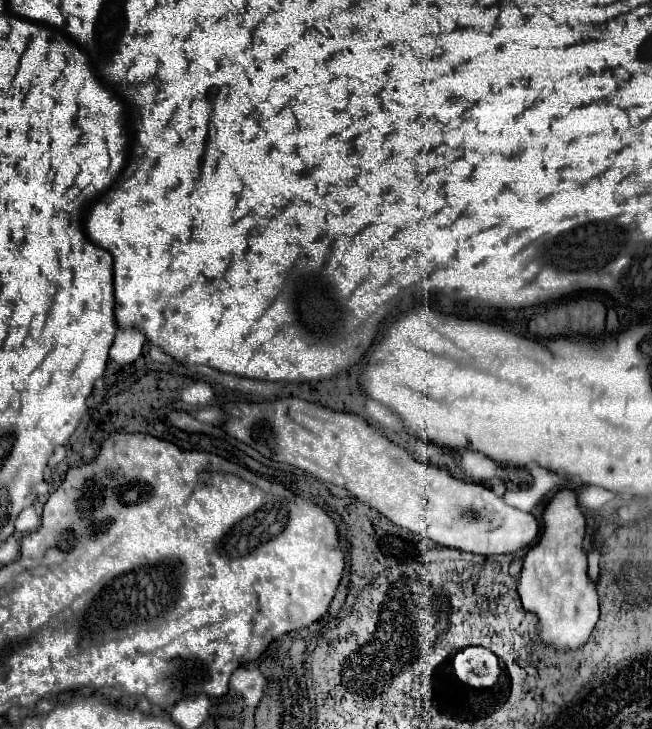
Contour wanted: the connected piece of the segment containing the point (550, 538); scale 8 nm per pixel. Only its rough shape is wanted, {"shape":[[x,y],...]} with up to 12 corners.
{"shape":[[574,491],[544,511],[518,595],[538,639],[586,645],[598,595]]}

